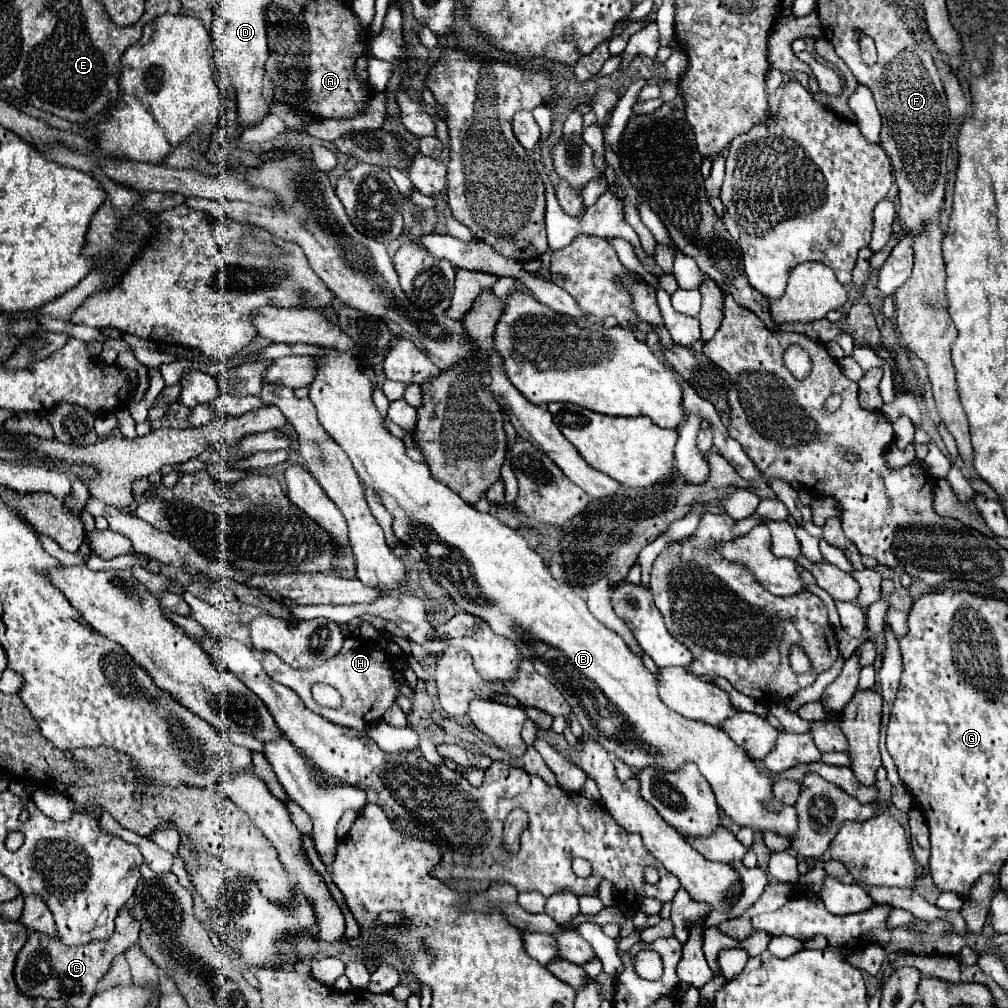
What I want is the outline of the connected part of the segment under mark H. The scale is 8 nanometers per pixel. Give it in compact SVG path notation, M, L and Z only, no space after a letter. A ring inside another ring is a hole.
M346 637L344 647L338 651L338 655L334 655L326 663L306 669L306 671L290 669L282 659L278 659L278 655L274 655L270 651L260 651L260 653L262 653L262 667L266 669L266 675L270 675L274 681L290 687L292 691L296 691L308 709L312 709L314 713L318 713L324 719L328 719L336 725L342 725L342 727L364 731L366 727L370 727L372 723L382 719L382 715L396 703L398 695L404 695L408 699L416 697L416 689L406 679L400 681L394 677L396 667L392 663L392 659L388 659L388 655L384 651L376 649L372 641L366 641L362 637ZM316 681L332 685L342 695L342 705L338 711L328 711L312 699L310 687Z

